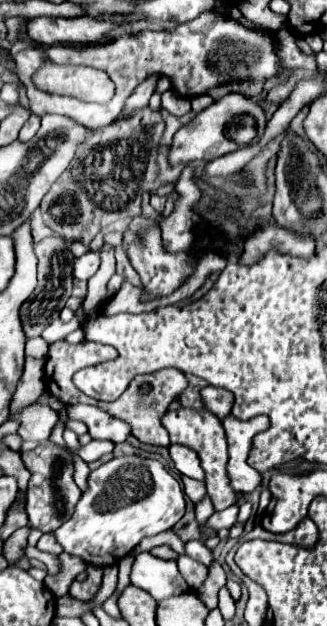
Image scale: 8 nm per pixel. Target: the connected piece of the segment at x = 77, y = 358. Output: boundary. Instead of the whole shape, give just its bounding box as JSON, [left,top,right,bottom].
[45,341,117,406]

